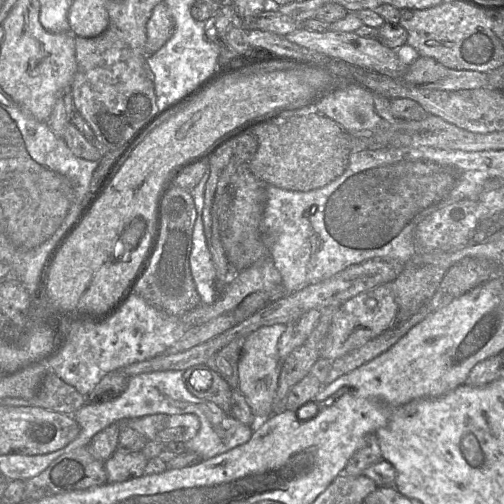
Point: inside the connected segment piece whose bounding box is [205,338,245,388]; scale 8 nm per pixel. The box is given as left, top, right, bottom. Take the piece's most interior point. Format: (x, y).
(224, 362)

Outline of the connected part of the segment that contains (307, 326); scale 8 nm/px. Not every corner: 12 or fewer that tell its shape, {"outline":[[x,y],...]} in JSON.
{"outline":[[320,309],[285,325],[278,344],[281,363],[314,330]]}

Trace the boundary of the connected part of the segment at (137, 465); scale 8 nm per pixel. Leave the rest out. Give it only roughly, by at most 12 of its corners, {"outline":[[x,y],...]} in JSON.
{"outline":[[118,448],[105,462],[107,482],[145,475],[142,451]]}

